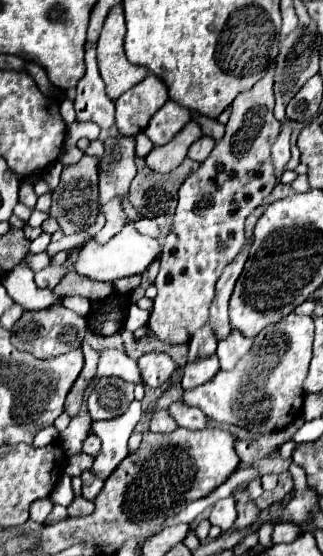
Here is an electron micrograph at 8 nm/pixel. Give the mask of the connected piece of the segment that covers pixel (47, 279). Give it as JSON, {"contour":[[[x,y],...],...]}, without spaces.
{"contour":[[[46,266],[44,270],[40,270],[36,274],[36,286],[38,288],[54,288],[64,276],[64,266],[62,268],[54,268],[54,266]]]}

